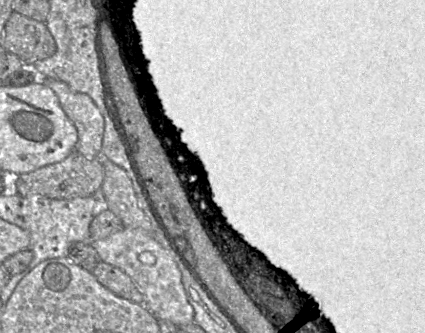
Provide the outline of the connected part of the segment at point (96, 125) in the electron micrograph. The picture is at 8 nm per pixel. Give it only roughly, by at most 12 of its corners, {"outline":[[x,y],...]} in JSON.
{"outline":[[40,79],[77,129],[75,151],[101,158],[104,119],[92,99]]}

